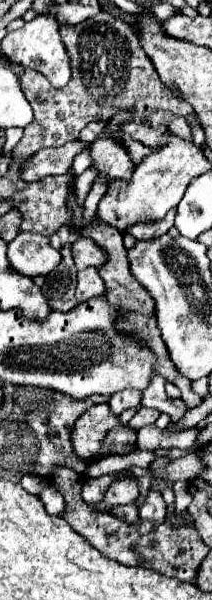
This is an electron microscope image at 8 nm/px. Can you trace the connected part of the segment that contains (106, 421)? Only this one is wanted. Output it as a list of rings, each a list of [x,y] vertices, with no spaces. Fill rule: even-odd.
[[[108,405],[90,407],[90,411],[80,415],[74,425],[74,453],[82,455],[82,459],[102,459],[112,455],[106,451],[104,439],[114,427],[122,427],[122,423]]]

